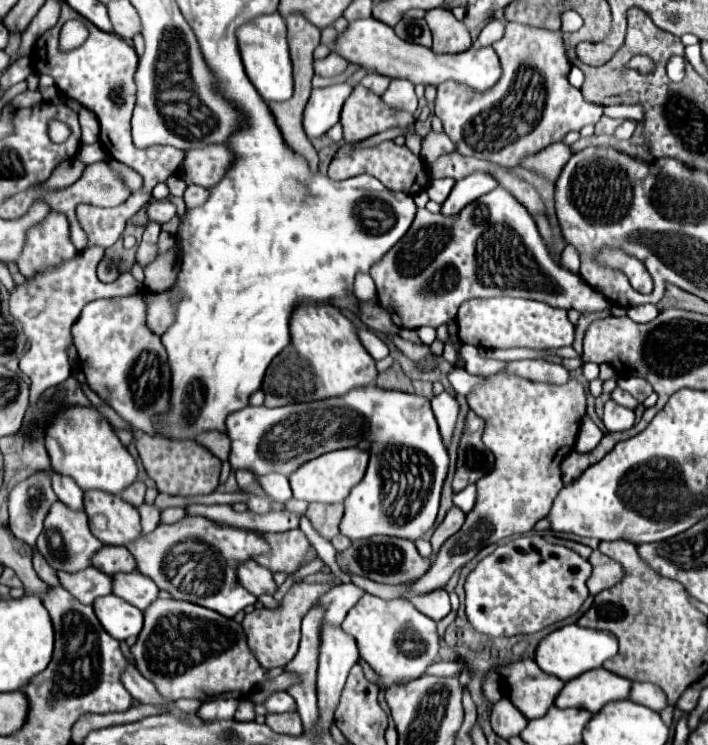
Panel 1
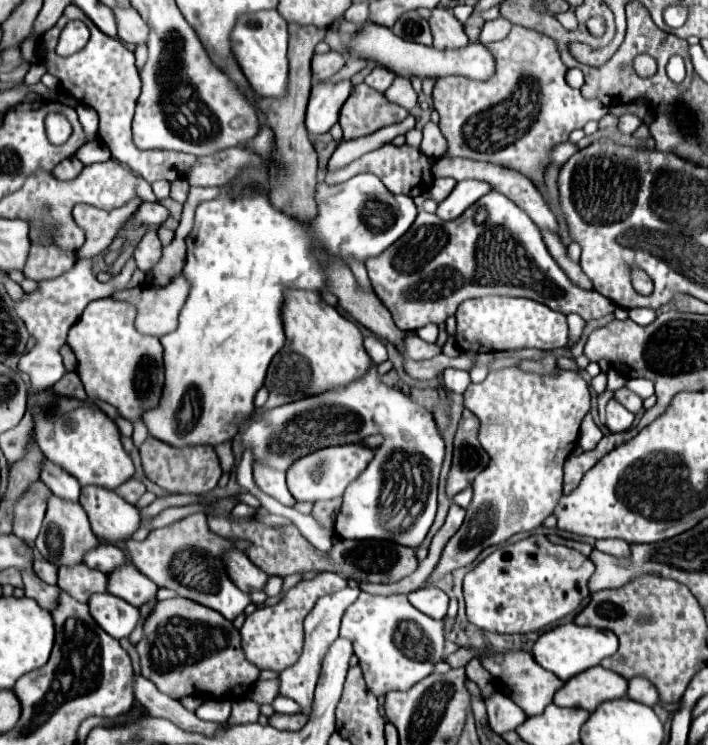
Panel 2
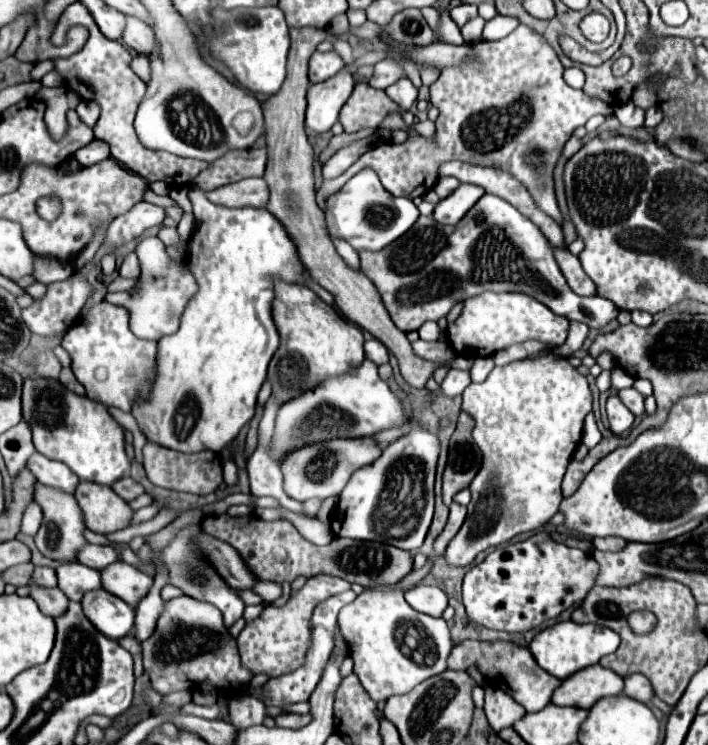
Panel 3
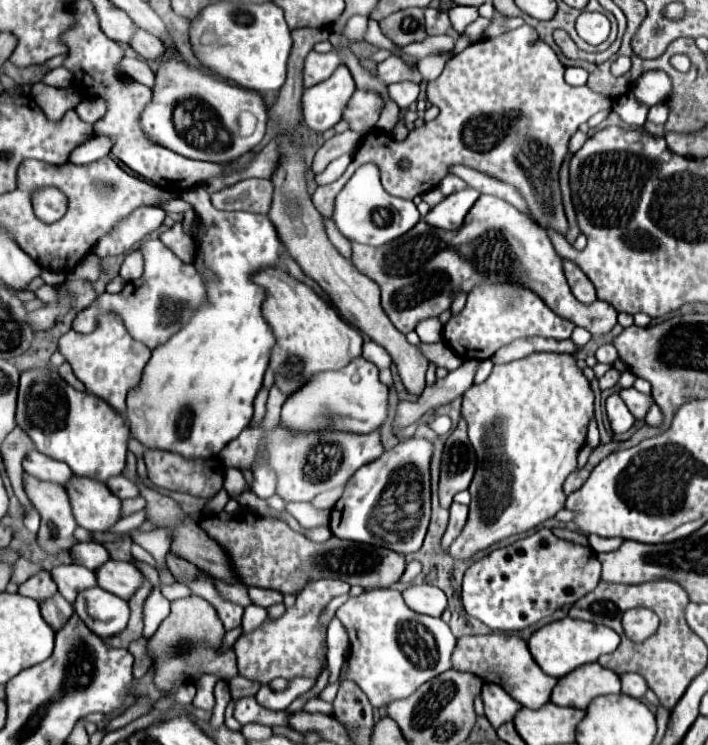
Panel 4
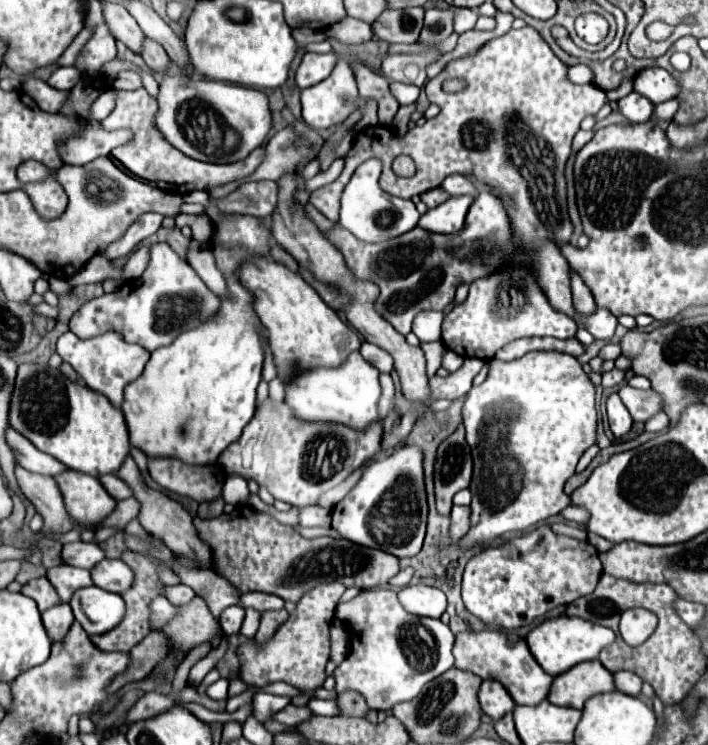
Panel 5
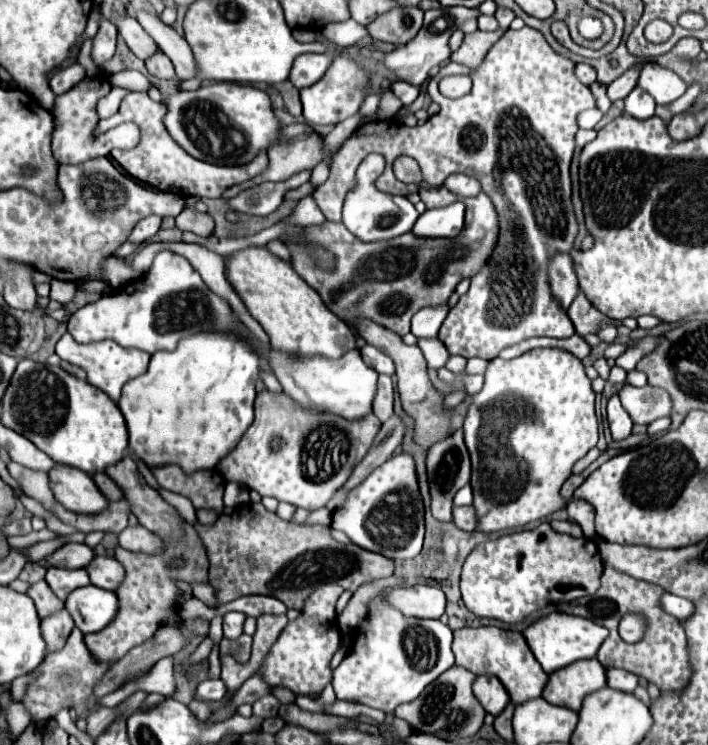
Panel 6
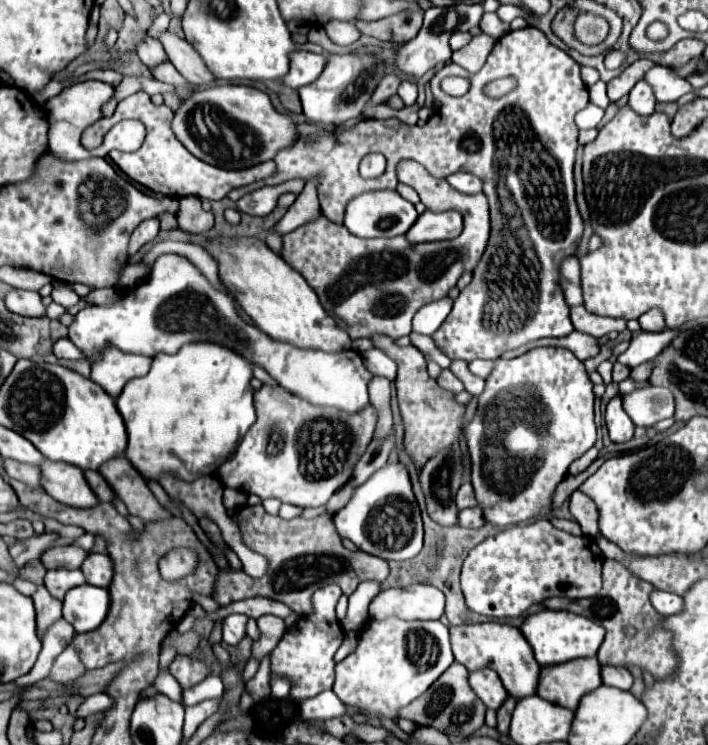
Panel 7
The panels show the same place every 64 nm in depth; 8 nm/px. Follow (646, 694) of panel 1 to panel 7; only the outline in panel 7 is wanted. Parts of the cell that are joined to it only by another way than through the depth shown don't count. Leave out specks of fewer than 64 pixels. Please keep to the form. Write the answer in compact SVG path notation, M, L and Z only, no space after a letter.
M602 666L602 684L614 686L614 688L620 688L620 690L630 690L632 682L634 682L634 678L626 668Z

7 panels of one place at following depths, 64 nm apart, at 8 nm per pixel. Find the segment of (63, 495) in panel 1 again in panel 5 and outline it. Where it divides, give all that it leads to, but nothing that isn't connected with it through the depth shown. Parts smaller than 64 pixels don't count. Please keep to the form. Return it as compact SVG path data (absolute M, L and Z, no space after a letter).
M12 428L6 432L6 442L16 452L18 464L22 468L26 468L28 472L44 474L44 476L52 476L52 478L66 472L66 466L62 462L58 462L56 458L52 458L44 452L38 452L36 446L32 442L28 442L28 438L24 438L20 432L16 432Z

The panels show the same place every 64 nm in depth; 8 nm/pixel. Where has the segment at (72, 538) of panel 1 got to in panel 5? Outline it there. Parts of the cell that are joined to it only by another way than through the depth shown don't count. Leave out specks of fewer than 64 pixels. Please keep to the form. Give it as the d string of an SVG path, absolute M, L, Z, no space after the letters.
M16 468L16 480L24 496L34 504L36 512L44 518L44 532L66 534L74 528L70 514L64 506L62 492L54 478L46 478L40 474L30 474L24 468Z

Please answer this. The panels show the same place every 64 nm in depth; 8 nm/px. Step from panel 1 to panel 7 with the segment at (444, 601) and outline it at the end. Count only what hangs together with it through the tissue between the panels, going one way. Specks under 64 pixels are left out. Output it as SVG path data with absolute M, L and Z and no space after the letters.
M426 584L384 588L370 604L372 618L398 616L402 620L438 620L444 614L444 594Z

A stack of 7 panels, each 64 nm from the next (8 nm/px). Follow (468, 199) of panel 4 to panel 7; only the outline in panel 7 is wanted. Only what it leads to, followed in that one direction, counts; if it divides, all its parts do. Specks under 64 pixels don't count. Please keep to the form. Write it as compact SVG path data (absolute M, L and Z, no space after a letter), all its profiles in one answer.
M426 210L414 226L408 230L406 238L412 244L434 242L434 240L452 240L462 232L462 214L458 210L430 212Z

